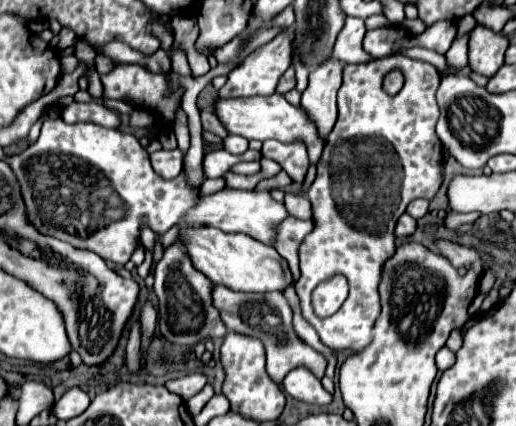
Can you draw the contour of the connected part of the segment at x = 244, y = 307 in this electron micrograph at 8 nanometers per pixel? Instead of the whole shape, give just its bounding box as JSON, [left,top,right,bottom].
[213,286,327,384]

